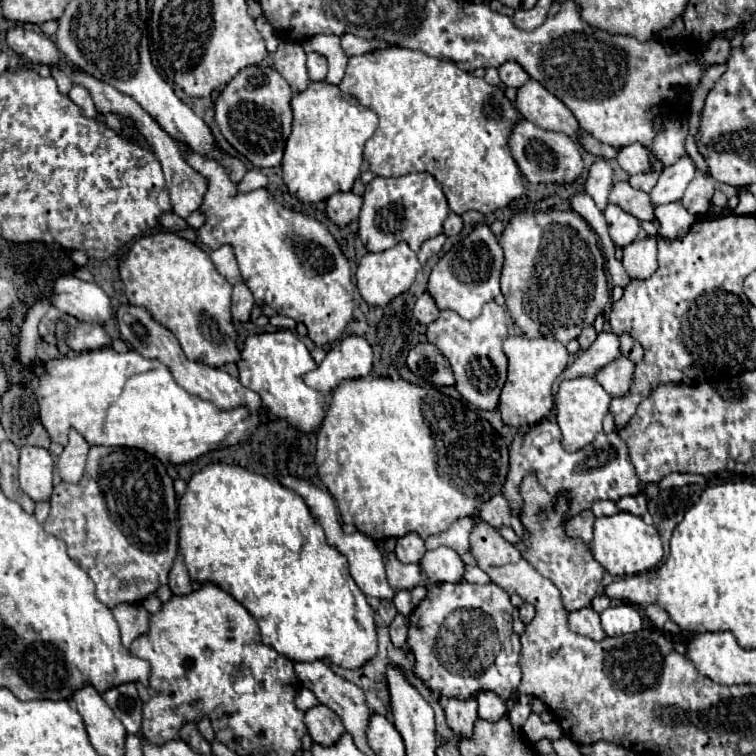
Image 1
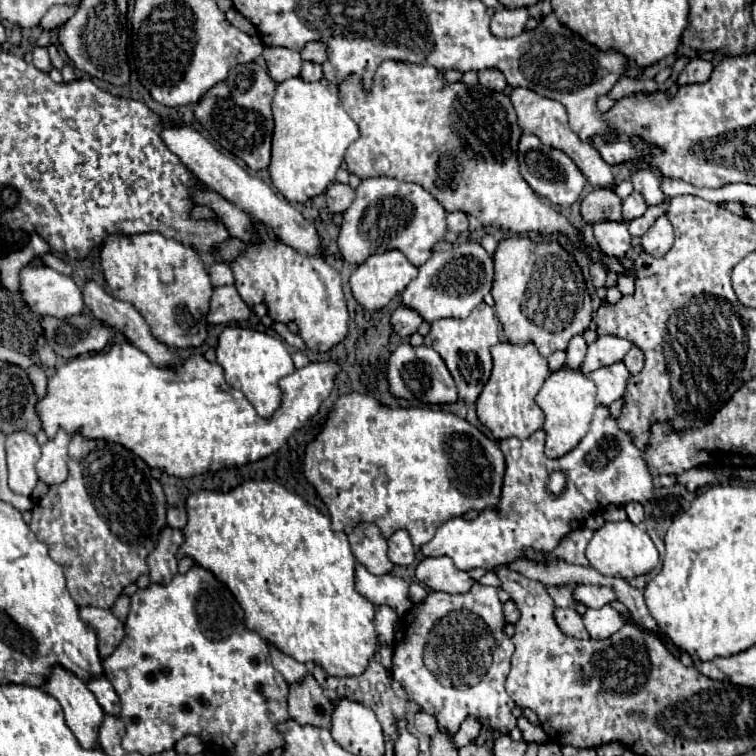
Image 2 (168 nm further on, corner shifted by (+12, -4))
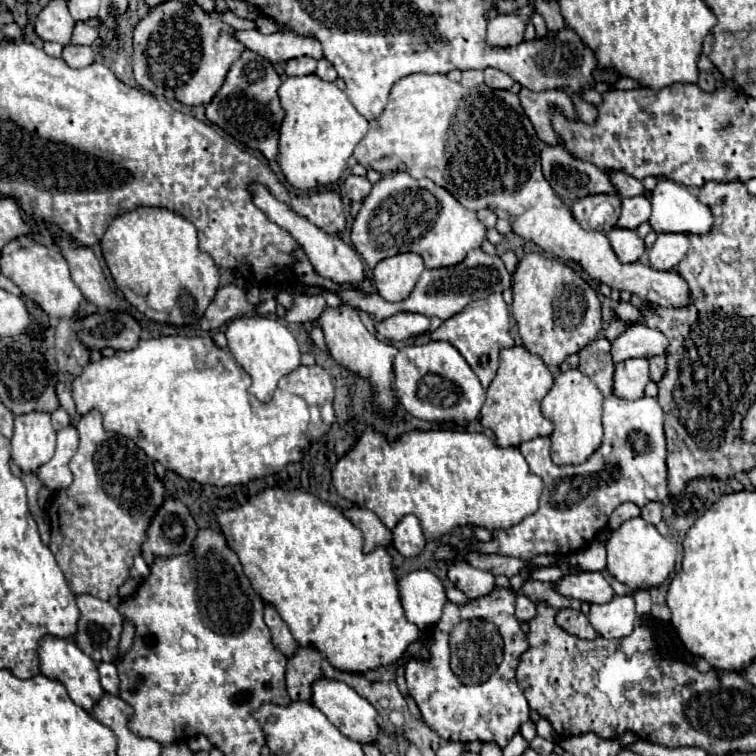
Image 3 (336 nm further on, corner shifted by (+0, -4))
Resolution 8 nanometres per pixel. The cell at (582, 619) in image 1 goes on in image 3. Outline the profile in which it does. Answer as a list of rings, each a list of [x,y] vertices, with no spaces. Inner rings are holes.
[[[560,609],[558,615],[556,615],[556,623],[558,623],[564,631],[568,631],[568,633],[580,637],[580,639],[596,639],[596,637],[598,637],[598,633],[594,631],[594,627],[590,625],[588,617],[586,617],[582,611]]]

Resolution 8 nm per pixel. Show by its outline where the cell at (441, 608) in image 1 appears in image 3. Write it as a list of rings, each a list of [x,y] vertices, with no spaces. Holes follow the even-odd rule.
[[[496,587],[484,597],[470,599],[466,605],[456,605],[448,601],[444,605],[440,623],[424,631],[426,639],[430,641],[430,657],[412,657],[406,663],[408,691],[414,697],[426,725],[436,731],[444,741],[486,741],[504,749],[508,741],[520,731],[520,725],[530,719],[526,697],[516,685],[516,667],[520,655],[528,649],[528,641],[514,615],[514,601],[516,595],[504,587]]]

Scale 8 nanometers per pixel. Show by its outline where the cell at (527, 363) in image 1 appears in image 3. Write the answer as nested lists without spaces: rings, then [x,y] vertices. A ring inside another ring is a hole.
[[[508,347],[500,351],[500,367],[486,391],[486,401],[480,419],[484,427],[494,431],[496,443],[500,447],[518,447],[524,441],[552,433],[552,421],[546,419],[540,411],[540,403],[550,391],[552,383],[554,375],[540,359],[540,355],[530,353],[526,347]]]

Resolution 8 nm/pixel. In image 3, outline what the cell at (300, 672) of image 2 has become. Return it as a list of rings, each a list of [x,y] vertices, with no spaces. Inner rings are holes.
[[[266,605],[264,621],[266,621],[266,625],[268,625],[270,633],[272,633],[272,643],[278,647],[278,651],[282,651],[284,657],[296,655],[298,643],[294,641],[290,629],[286,627],[286,623],[280,619],[280,615],[276,613],[276,609],[272,605]]]

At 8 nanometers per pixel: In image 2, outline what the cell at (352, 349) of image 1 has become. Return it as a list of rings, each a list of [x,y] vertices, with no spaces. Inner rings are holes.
[[[130,341],[114,343],[108,353],[76,357],[72,363],[64,363],[48,379],[48,395],[38,401],[36,411],[42,421],[42,429],[48,439],[58,429],[74,435],[82,431],[86,439],[108,439],[134,451],[148,467],[158,467],[172,477],[188,479],[204,471],[220,471],[226,467],[242,467],[264,459],[278,451],[294,431],[302,429],[320,409],[322,401],[334,387],[334,377],[340,371],[338,363],[310,363],[294,373],[282,377],[278,387],[282,391],[282,403],[272,417],[264,419],[256,413],[252,403],[242,391],[232,389],[224,379],[224,369],[218,363],[208,361],[202,355],[190,355],[176,367],[156,367],[150,357]]]

